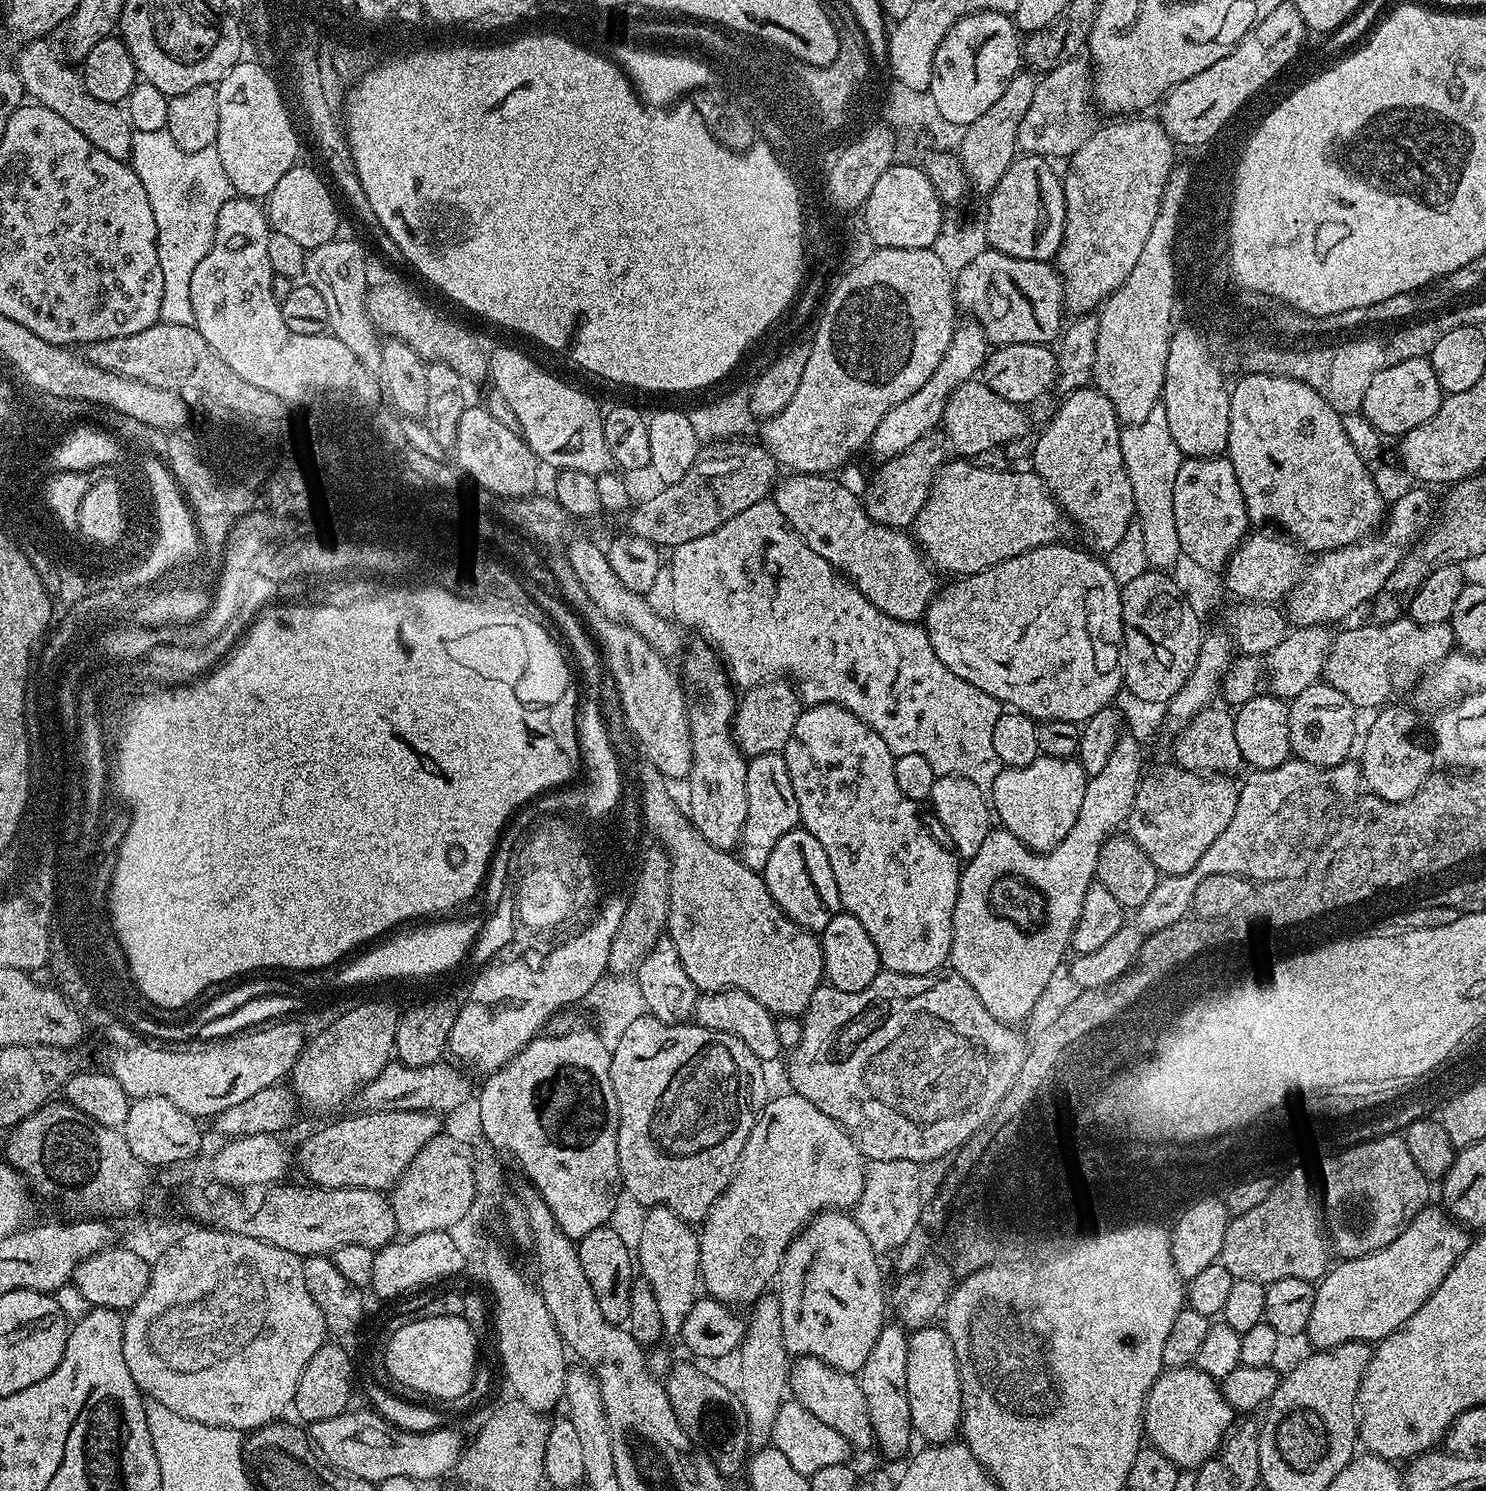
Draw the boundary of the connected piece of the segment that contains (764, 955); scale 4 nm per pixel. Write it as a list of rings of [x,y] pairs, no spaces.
[[[644,762],[641,764],[640,792],[638,791],[640,820],[642,821],[643,827],[645,824],[660,839],[657,840],[659,847],[663,848],[668,854],[668,861],[670,862],[670,914],[668,915],[666,932],[678,950],[678,958],[682,962],[682,970],[686,970],[690,982],[694,982],[694,986],[701,993],[723,992],[726,988],[737,988],[746,994],[750,994],[754,998],[758,998],[758,1002],[762,1002],[762,1006],[766,1006],[768,1011],[777,1018],[782,1016],[803,1017],[810,1006],[810,1002],[814,998],[814,990],[822,987],[822,981],[824,980],[824,959],[822,958],[822,946],[820,945],[817,933],[807,932],[805,928],[793,922],[774,902],[774,898],[766,886],[763,875],[754,870],[750,870],[750,866],[746,866],[740,861],[739,855],[733,854],[731,851],[723,848],[710,846],[710,842],[706,842],[706,838],[702,838],[702,834],[698,834],[698,830],[686,815],[685,809],[681,805],[680,808],[676,805],[676,800],[672,797],[671,790],[668,789],[668,786],[670,786],[669,781],[665,779],[664,775],[650,763]]]

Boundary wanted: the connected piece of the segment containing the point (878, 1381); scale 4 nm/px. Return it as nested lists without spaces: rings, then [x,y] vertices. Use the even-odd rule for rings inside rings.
[[[885,1323],[883,1330],[878,1334],[878,1342],[874,1342],[874,1350],[870,1350],[870,1358],[866,1358],[864,1367],[858,1373],[860,1389],[866,1398],[866,1406],[872,1423],[872,1435],[875,1447],[881,1448],[888,1456],[909,1455],[908,1447],[912,1444],[914,1429],[910,1418],[910,1398],[906,1394],[906,1358],[908,1357],[909,1333],[899,1323]]]

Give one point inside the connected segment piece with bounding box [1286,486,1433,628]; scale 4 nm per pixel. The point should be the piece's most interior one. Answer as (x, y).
(1336, 583)

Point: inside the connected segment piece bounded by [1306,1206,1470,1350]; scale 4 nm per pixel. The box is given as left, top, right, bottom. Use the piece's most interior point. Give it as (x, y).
(1368, 1298)

